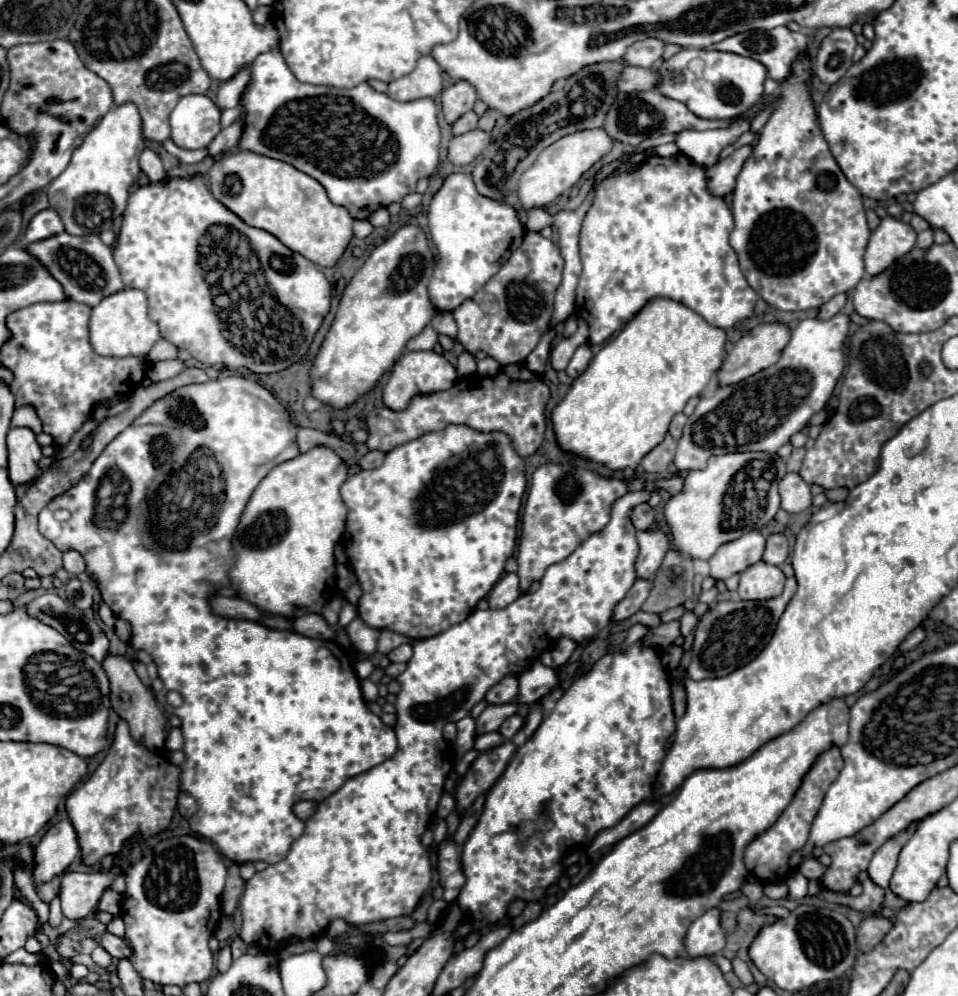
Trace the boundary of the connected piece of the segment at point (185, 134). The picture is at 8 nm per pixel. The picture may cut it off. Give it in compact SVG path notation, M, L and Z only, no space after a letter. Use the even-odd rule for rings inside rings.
M186 95L170 113L170 127L178 147L204 149L220 131L220 109L206 95Z

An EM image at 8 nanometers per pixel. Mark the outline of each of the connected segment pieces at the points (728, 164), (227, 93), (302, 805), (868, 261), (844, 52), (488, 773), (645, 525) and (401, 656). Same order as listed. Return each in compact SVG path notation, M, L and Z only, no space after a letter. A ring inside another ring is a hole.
M746 145L746 147L740 147L736 149L730 157L722 159L720 163L716 163L714 167L706 169L706 175L708 175L708 187L714 195L720 195L724 197L726 193L730 193L734 189L734 181L736 181L736 175L740 173L744 161L748 159L748 155L752 153L752 147Z
M250 67L240 69L234 77L230 77L228 81L222 81L218 87L218 95L216 95L216 105L220 109L226 107L236 107L240 101L240 95L244 91L244 87L250 81Z
M300 801L300 803L294 805L294 813L296 813L296 817L300 817L302 821L306 821L306 819L314 813L314 809L316 809L316 803L314 803L314 801Z
M884 217L878 225L878 229L870 235L864 265L868 275L882 273L892 265L892 261L898 261L908 253L916 243L916 233L910 225L902 223L894 217Z
M832 29L832 33L822 39L820 47L818 47L818 55L816 55L816 77L822 81L822 83L836 83L846 71L848 67L852 65L852 53L856 49L856 37L852 33L852 29Z
M504 741L500 747L484 751L476 757L476 761L470 765L468 773L460 781L460 787L456 793L456 803L460 811L466 811L478 795L486 793L500 779L514 751L516 751L516 745L512 741Z
M642 503L638 507L634 507L634 513L632 513L632 525L638 529L638 531L646 531L650 529L654 523L654 511L648 503Z
M400 645L394 651L388 653L388 659L394 663L406 663L412 657L412 647L410 645Z

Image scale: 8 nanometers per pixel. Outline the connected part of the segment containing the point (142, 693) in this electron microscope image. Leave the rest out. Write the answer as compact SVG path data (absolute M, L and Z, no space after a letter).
M108 653L106 659L102 661L104 671L110 679L110 701L112 701L112 709L120 715L120 719L124 719L130 725L132 737L142 743L148 749L162 749L164 747L164 739L166 739L166 717L162 715L154 695L150 689L144 687L144 683L138 679L132 661L128 661L122 655L112 655Z

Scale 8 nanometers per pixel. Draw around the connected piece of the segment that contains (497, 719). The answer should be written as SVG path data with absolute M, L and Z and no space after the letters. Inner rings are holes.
M516 701L510 703L502 703L502 705L488 705L482 715L476 719L476 733L488 733L488 731L498 731L498 727L502 725L504 719L516 715L520 709L520 705L516 705Z

